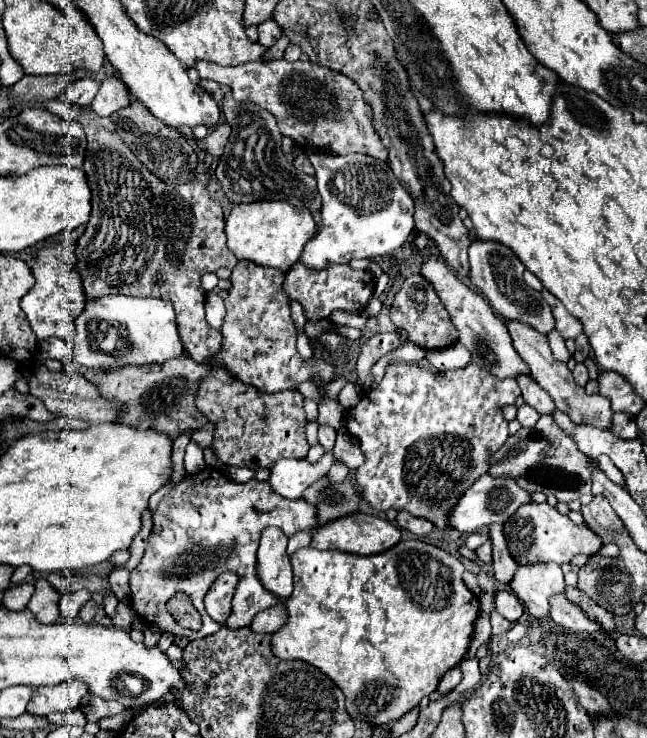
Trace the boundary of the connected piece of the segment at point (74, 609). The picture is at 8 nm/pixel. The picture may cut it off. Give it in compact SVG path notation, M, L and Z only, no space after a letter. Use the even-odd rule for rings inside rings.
M79 590L73 593L61 595L59 600L60 615L67 620L75 620L83 604L91 600L91 592Z

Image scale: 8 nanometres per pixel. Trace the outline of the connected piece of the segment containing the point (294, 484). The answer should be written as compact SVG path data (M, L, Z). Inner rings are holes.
M327 450L317 464L309 464L307 460L281 458L269 468L271 476L267 482L279 496L297 500L313 480L319 480L319 476L329 472L333 462L335 462L333 450Z

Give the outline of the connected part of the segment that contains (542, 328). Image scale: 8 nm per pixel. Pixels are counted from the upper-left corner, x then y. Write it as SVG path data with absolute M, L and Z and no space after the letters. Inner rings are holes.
M479 238L471 240L469 264L471 264L471 284L479 288L479 292L489 300L489 304L497 314L501 314L503 318L531 324L537 332L543 332L543 334L549 334L555 328L555 320L549 304L541 298L539 292L535 292L523 282L525 268L505 244L499 244L493 240L479 240Z

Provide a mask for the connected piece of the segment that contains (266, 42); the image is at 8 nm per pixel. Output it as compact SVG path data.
M273 18L271 20L265 20L263 24L259 24L257 30L259 30L259 44L265 46L265 48L271 48L273 42L283 34L281 28L279 28L279 24L273 22Z

